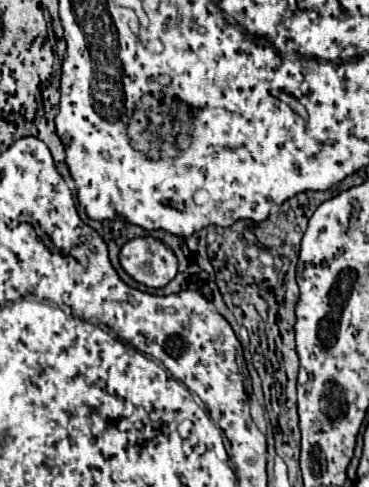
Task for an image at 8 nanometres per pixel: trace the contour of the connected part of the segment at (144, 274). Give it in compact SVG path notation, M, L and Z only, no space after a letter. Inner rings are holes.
M150 235L130 239L120 251L120 265L132 279L154 289L168 285L178 271L174 251Z

